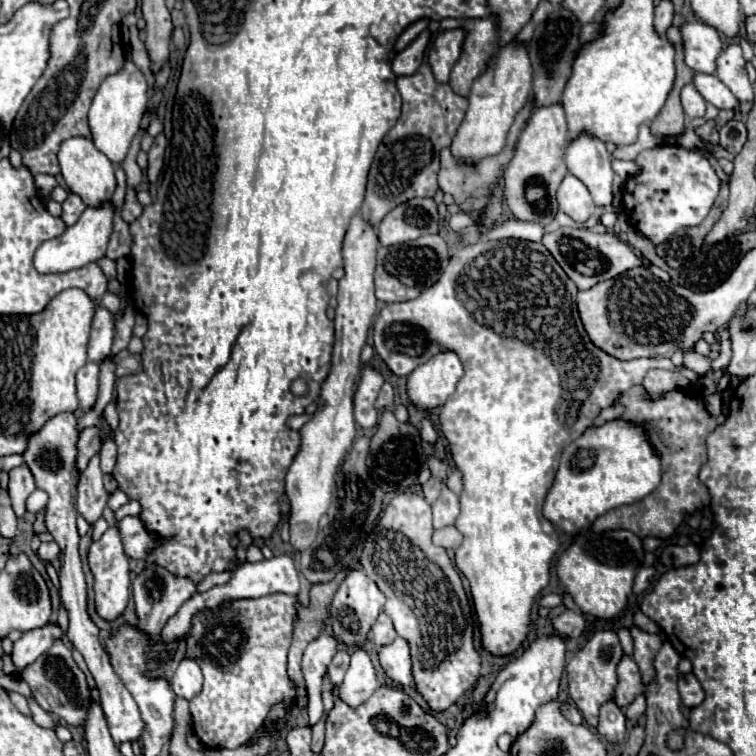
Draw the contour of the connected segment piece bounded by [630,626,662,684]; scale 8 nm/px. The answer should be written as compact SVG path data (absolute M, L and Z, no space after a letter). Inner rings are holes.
M632 626L630 630L632 630L632 636L634 636L634 650L636 650L634 660L640 666L642 682L648 684L654 678L654 666L652 666L652 662L654 662L656 652L662 646L662 638L658 634L642 632L636 626Z

